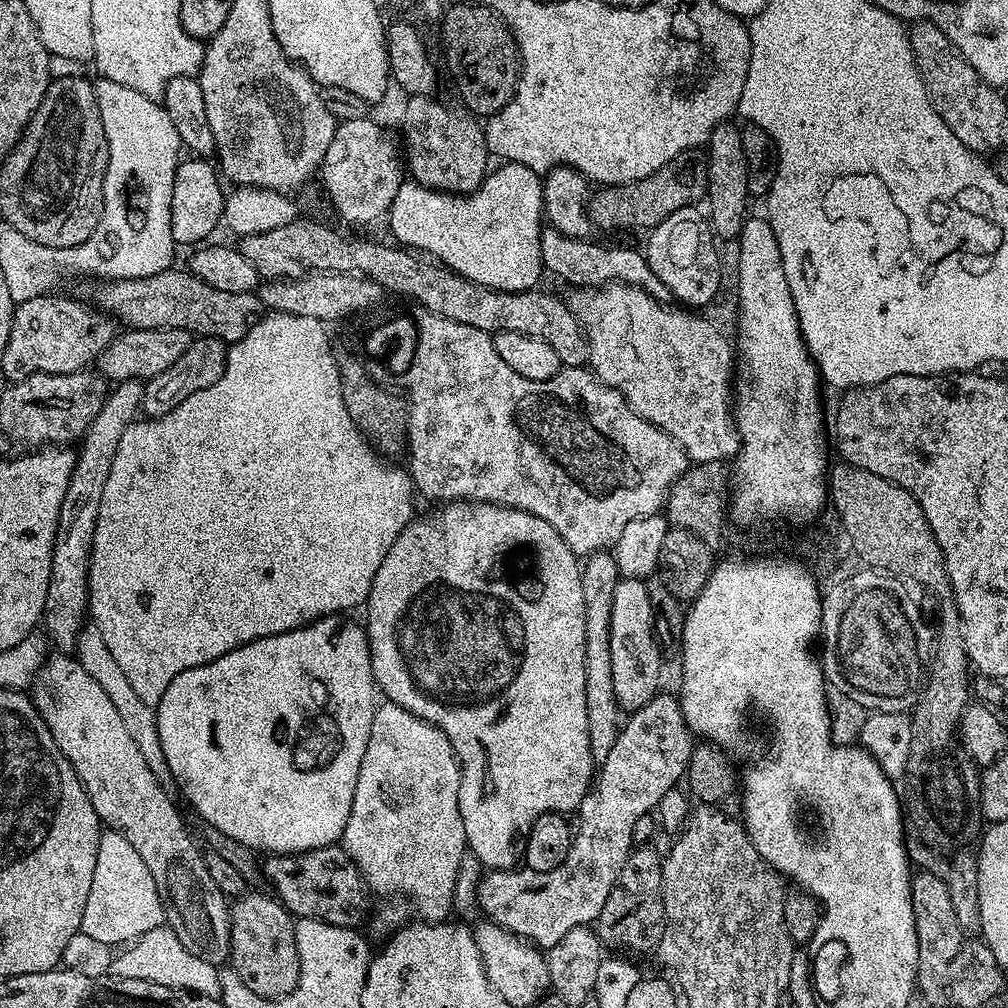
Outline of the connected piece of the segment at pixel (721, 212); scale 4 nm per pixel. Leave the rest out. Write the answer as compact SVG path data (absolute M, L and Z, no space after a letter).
M732 122L717 124L711 136L708 137L707 152L706 175L708 178L708 190L706 204L712 207L710 227L717 237L725 236L726 239L735 241L744 228L745 219L749 215L748 200L750 201L748 158L744 153L744 137L741 129L739 127L736 129Z

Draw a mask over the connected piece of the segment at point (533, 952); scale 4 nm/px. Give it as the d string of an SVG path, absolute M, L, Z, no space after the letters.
M484 922L474 932L476 944L480 948L480 956L484 966L490 973L492 987L504 995L509 1005L528 1004L532 1000L532 992L539 989L547 991L550 986L550 973L545 953L535 944L517 936L515 932L501 928L499 924Z

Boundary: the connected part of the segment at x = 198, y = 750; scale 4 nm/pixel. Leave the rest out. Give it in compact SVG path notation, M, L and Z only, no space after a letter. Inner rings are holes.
M340 614L324 616L302 628L275 632L273 636L258 638L254 642L238 646L222 654L222 658L214 658L214 662L178 674L178 678L170 684L159 704L155 705L159 751L164 752L164 760L168 763L169 770L184 787L185 798L196 807L203 823L212 824L218 832L228 835L239 845L247 845L253 850L265 848L265 853L268 854L295 854L331 848L343 837L350 810L354 806L354 790L358 786L362 758L370 742L374 714L378 707L378 689L372 673L372 651L368 649L368 633L361 625L359 628L354 621L348 619L352 618L345 618Z

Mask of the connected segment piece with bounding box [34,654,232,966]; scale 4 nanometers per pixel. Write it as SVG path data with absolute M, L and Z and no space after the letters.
M68 654L56 655L60 656L53 660L51 657L38 673L34 703L48 723L60 753L72 763L101 821L109 829L121 832L146 862L164 901L167 927L176 931L186 950L206 962L223 965L232 947L229 901L224 901L175 802L152 773L144 757L145 749L130 738L130 730L126 730L122 714L110 702L110 694L86 674L79 660Z

